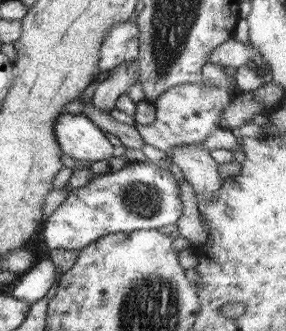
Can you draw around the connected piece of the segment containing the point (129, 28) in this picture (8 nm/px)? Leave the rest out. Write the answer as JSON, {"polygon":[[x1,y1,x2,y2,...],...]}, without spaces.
{"polygon":[[129,20,113,26,100,47,98,70,110,70,123,62,137,60,140,49,138,34,137,23]]}

